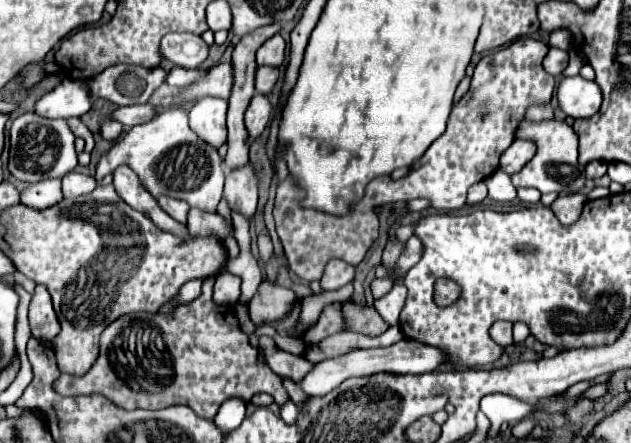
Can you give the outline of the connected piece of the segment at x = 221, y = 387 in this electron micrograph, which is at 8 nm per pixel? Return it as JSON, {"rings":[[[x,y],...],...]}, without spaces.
{"rings":[[[208,278],[202,286],[200,298],[196,298],[190,304],[180,304],[168,314],[136,312],[120,316],[102,332],[100,356],[96,364],[84,376],[62,374],[54,388],[58,388],[62,396],[102,394],[124,410],[134,410],[134,408],[160,410],[184,404],[190,406],[202,418],[214,418],[222,402],[226,402],[228,398],[240,396],[246,402],[250,402],[250,398],[256,392],[266,392],[274,396],[276,404],[282,406],[288,400],[288,394],[282,386],[282,378],[276,372],[272,372],[268,364],[258,362],[258,350],[250,344],[250,340],[246,340],[246,334],[240,330],[240,322],[232,308],[230,308],[230,328],[228,328],[228,312],[224,306],[212,300],[212,286],[214,278]]]}

